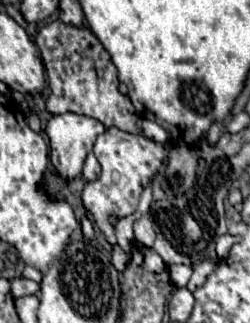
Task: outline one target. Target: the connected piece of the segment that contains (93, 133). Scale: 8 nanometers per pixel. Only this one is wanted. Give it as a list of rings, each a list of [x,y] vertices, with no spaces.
[[[54,115],[46,123],[46,135],[50,139],[50,161],[54,169],[66,179],[80,175],[88,151],[92,151],[96,137],[104,131],[106,127],[98,119],[86,115]]]

